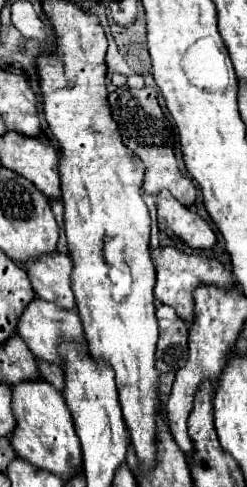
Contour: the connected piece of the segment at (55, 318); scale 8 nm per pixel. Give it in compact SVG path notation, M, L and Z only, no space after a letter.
M35 297L27 309L23 309L19 321L17 321L17 333L21 335L21 339L27 343L27 347L31 349L31 353L43 361L49 363L57 363L61 365L61 357L57 353L57 345L61 341L75 341L75 343L83 343L83 327L79 321L79 315L75 309L67 311L63 307L57 307L51 301L43 301L39 297Z

